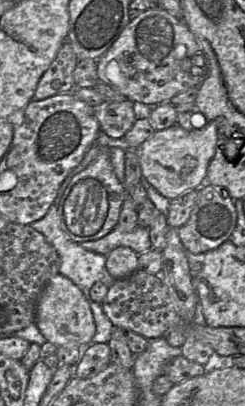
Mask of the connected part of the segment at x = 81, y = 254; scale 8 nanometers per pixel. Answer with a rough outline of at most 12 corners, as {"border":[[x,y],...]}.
{"border":[[59,203],[30,226],[60,258],[59,273],[85,297],[115,279],[106,256],[83,248],[62,230]]}

